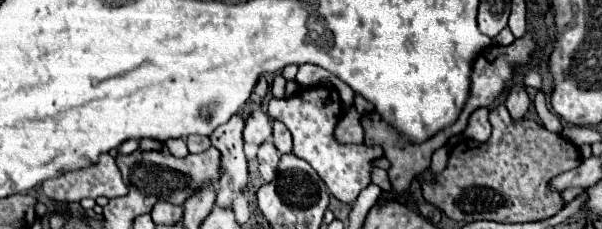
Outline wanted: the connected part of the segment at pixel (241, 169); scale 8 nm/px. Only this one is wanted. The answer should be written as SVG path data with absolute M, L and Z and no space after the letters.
M236 113L228 123L220 125L212 135L210 141L222 153L222 181L218 183L216 191L216 205L222 209L232 209L232 201L242 193L248 183L248 169L244 157L244 117Z

